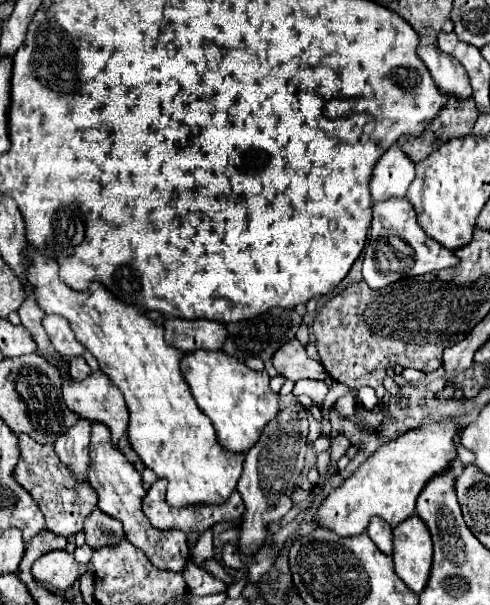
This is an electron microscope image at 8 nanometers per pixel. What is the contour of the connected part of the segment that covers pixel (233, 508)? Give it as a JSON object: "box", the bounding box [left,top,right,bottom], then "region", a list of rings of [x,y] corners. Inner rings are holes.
{"box":[142,480,244,534],"region":[[[156,480],[150,490],[146,492],[144,500],[142,500],[142,510],[144,514],[148,516],[150,524],[156,528],[156,530],[182,530],[186,534],[190,532],[196,532],[196,534],[202,534],[204,530],[212,528],[216,522],[226,522],[226,520],[236,520],[244,514],[244,502],[240,498],[238,492],[234,492],[228,500],[228,504],[224,506],[204,506],[204,508],[172,508],[166,504],[164,500],[164,492],[166,492],[166,480]]]}

